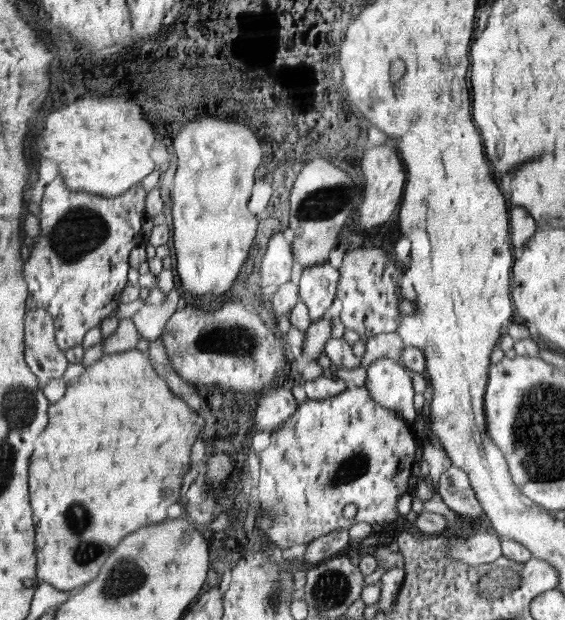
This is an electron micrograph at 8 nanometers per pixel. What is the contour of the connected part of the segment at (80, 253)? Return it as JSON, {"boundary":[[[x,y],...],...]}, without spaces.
{"boundary":[[[62,176],[46,186],[44,198],[40,202],[42,232],[36,238],[34,250],[28,258],[28,268],[24,268],[24,272],[29,288],[28,308],[45,308],[53,316],[55,340],[61,351],[81,344],[89,330],[100,327],[106,316],[112,316],[117,311],[122,291],[128,284],[128,256],[136,244],[144,242],[142,220],[146,194],[148,191],[140,183],[115,197],[76,192],[64,184]]]}

